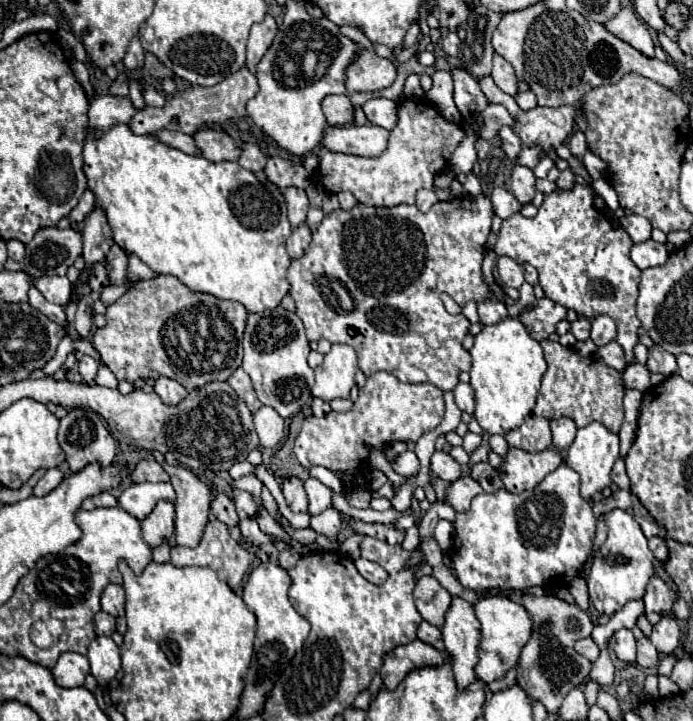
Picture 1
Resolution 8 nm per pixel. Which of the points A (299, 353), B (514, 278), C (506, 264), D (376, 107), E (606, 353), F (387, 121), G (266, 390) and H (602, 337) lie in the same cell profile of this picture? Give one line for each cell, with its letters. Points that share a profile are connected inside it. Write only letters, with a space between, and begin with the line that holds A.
A G
B C
D F
E
H

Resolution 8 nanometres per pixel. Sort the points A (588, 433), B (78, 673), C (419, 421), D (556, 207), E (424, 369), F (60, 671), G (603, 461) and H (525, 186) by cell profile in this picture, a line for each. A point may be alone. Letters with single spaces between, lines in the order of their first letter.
A G
B F
C
D
E
H

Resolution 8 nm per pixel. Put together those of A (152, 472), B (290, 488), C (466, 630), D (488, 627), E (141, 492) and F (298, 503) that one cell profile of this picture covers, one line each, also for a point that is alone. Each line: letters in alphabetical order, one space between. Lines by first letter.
A
B F
C
D
E

